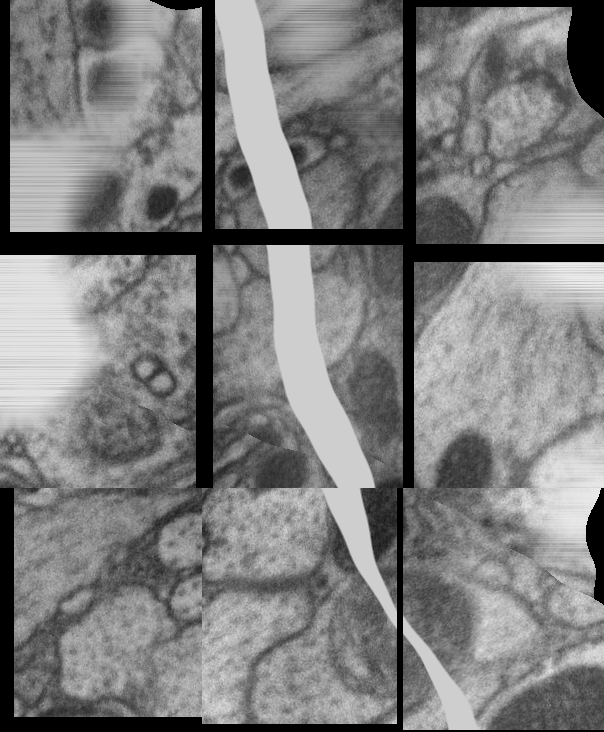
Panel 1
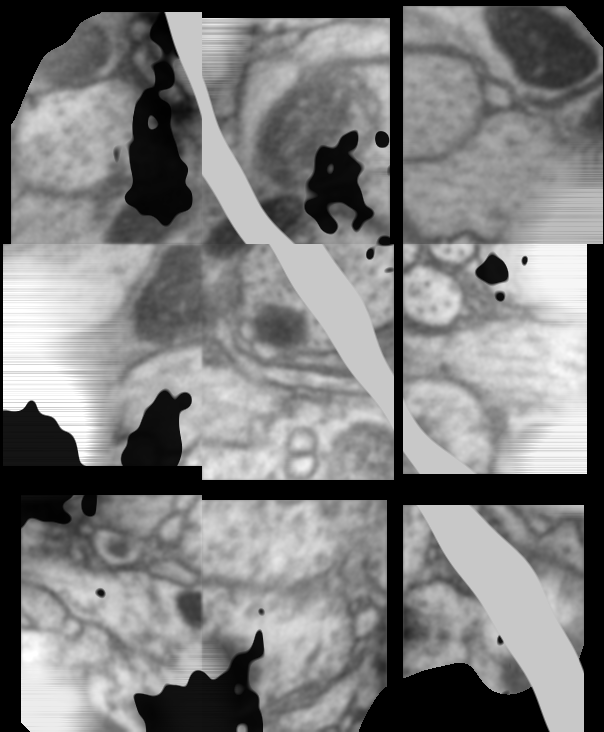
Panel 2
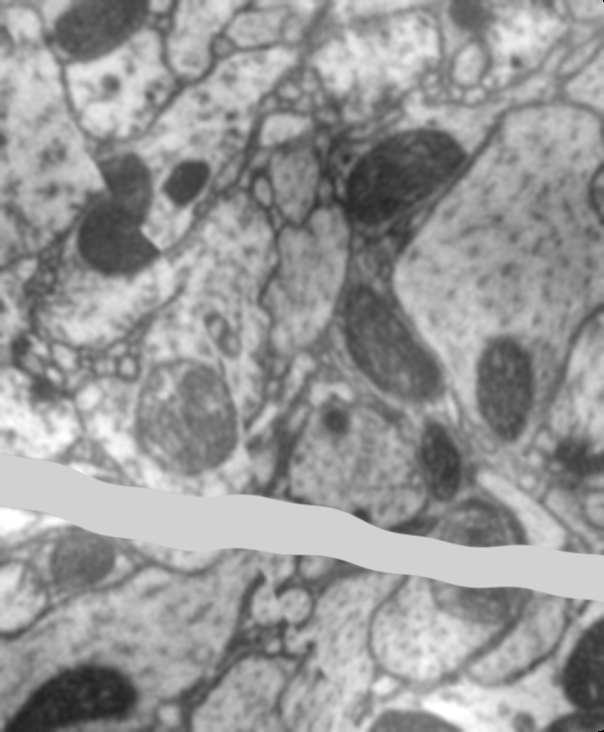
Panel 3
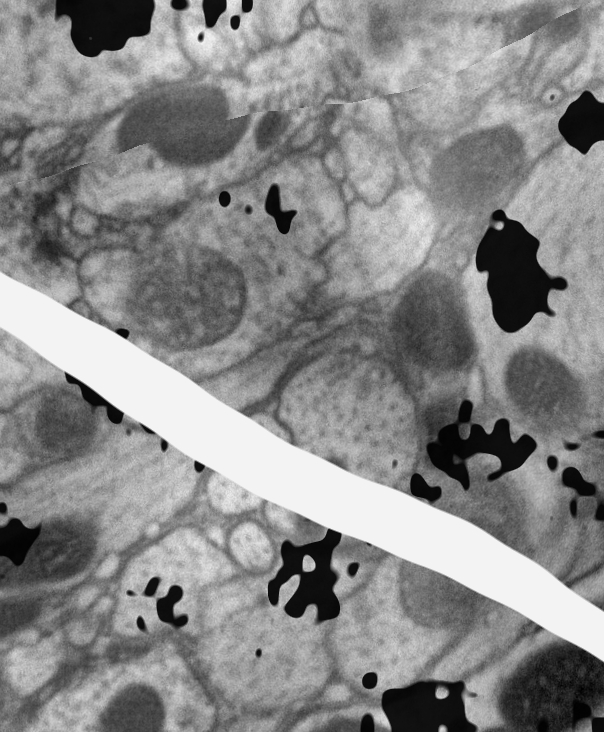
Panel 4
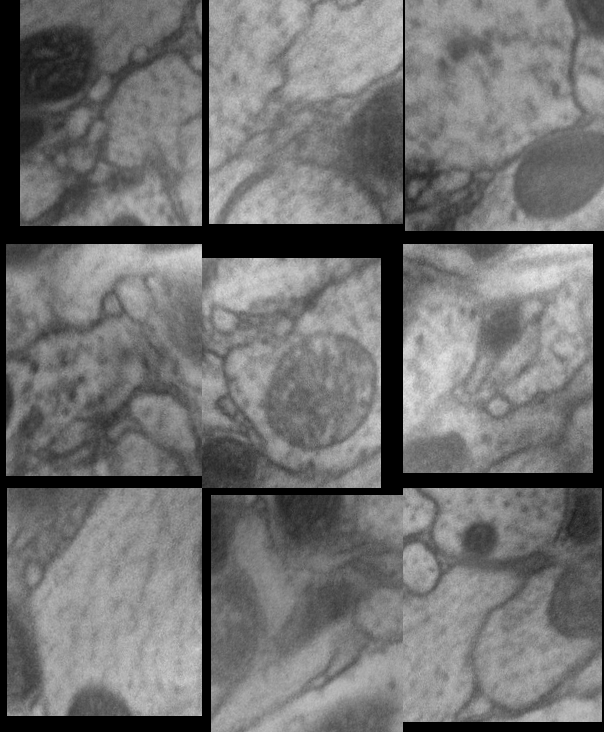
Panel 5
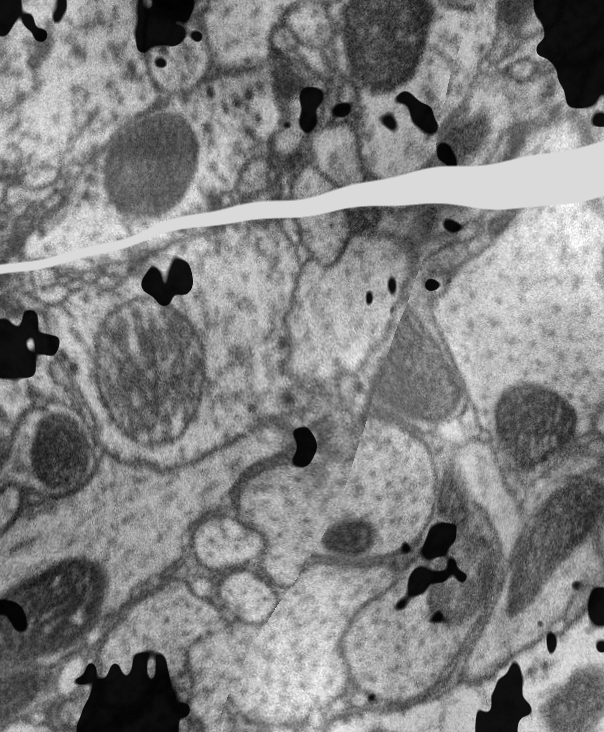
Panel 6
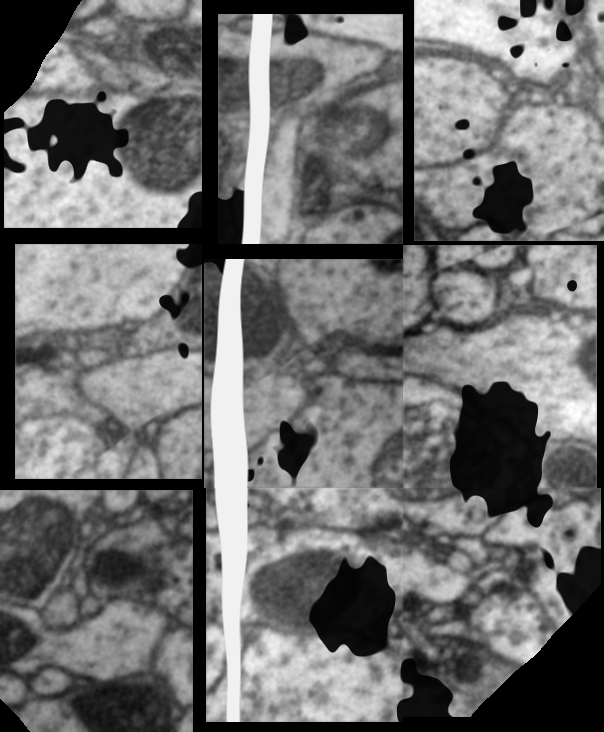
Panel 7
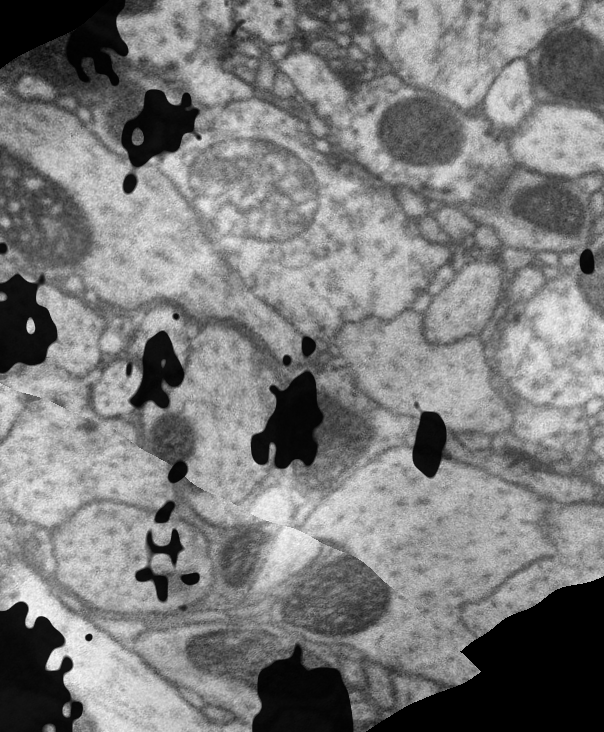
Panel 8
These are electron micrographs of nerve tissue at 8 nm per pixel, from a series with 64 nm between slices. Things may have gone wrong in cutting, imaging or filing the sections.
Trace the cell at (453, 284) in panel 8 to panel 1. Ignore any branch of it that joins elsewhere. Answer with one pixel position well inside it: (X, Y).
(319, 205)

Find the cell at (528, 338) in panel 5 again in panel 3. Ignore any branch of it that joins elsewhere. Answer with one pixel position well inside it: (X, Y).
(473, 60)

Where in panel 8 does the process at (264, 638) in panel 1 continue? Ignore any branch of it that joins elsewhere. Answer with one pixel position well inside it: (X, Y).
(48, 467)

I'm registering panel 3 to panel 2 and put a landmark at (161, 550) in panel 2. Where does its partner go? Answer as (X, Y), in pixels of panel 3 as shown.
(254, 170)

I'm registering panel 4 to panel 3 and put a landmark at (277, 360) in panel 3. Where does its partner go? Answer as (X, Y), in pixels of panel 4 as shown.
(315, 307)

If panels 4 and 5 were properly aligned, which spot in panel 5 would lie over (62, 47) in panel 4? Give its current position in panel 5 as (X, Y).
(474, 93)

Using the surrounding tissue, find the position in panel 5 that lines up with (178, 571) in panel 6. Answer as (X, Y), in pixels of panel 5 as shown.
(177, 42)

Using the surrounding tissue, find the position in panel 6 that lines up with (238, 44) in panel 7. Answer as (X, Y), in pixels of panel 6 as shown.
(573, 576)

